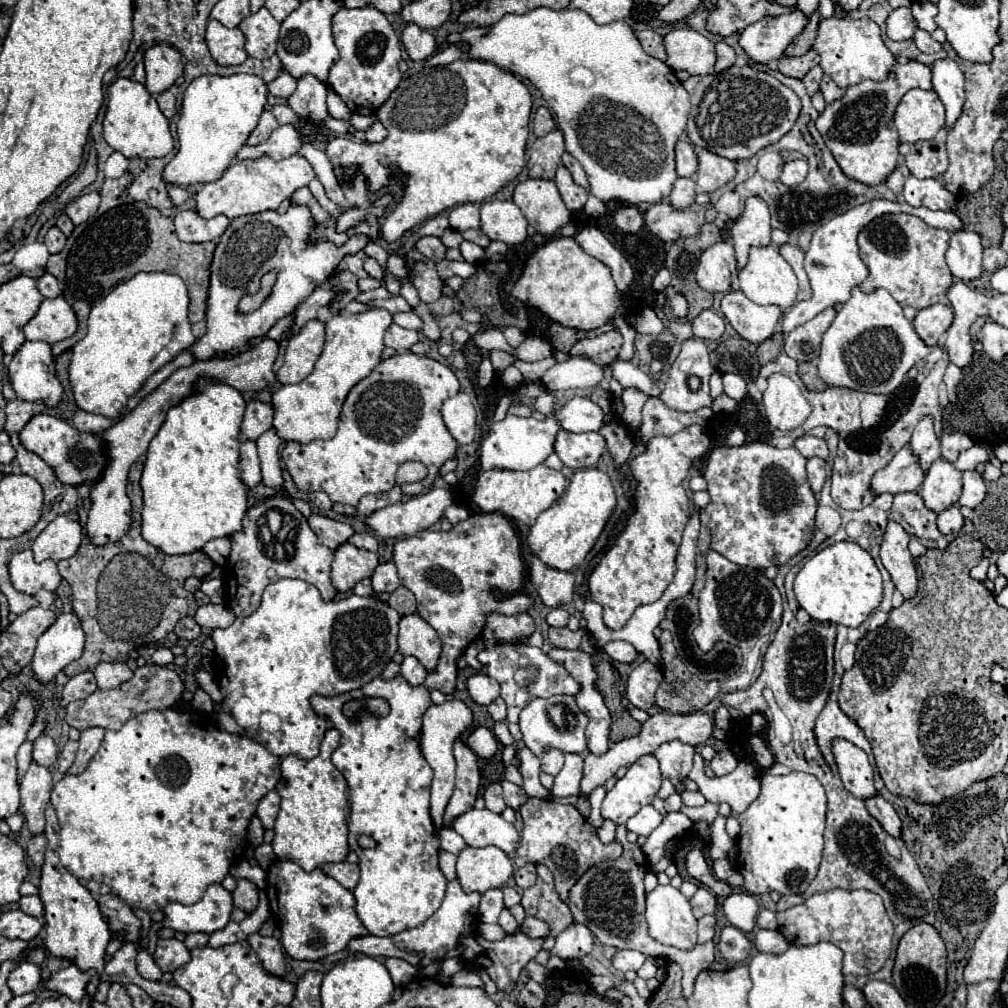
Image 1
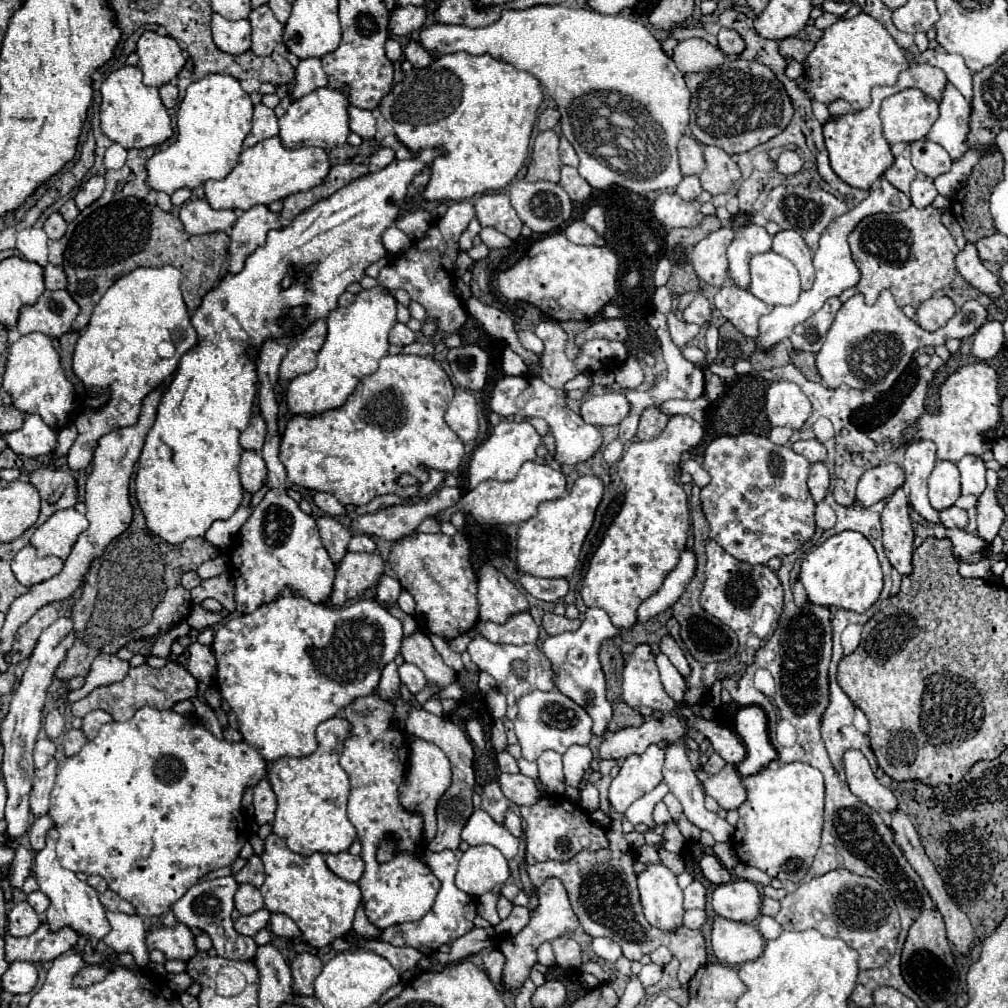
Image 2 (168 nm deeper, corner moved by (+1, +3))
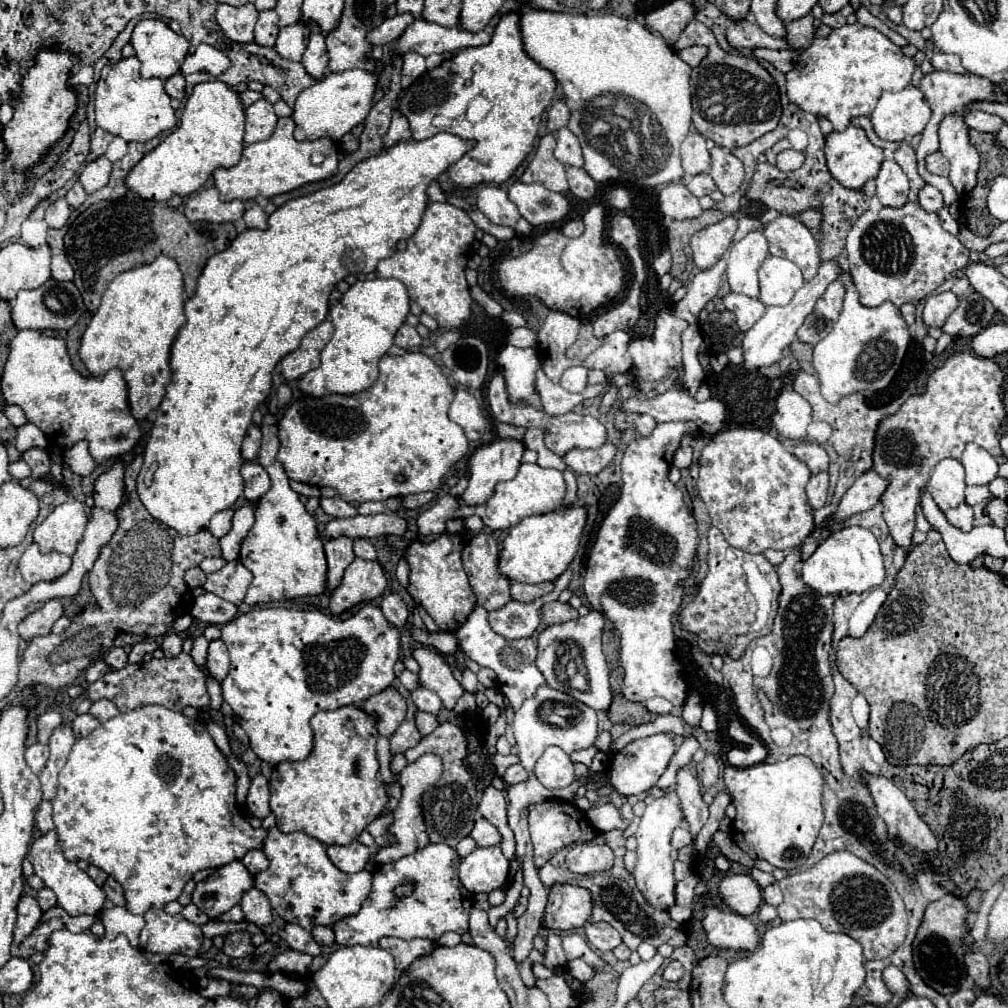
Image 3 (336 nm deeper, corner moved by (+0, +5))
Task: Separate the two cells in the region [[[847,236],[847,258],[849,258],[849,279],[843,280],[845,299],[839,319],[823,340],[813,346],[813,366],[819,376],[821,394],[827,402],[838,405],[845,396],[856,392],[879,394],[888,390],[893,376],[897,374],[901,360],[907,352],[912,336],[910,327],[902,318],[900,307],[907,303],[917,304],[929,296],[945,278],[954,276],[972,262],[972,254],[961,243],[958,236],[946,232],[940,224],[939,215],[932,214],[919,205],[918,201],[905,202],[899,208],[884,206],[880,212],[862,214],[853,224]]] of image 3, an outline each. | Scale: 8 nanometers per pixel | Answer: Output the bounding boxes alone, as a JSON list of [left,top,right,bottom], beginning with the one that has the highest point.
[[847,201,972,308],[813,279,912,405]]

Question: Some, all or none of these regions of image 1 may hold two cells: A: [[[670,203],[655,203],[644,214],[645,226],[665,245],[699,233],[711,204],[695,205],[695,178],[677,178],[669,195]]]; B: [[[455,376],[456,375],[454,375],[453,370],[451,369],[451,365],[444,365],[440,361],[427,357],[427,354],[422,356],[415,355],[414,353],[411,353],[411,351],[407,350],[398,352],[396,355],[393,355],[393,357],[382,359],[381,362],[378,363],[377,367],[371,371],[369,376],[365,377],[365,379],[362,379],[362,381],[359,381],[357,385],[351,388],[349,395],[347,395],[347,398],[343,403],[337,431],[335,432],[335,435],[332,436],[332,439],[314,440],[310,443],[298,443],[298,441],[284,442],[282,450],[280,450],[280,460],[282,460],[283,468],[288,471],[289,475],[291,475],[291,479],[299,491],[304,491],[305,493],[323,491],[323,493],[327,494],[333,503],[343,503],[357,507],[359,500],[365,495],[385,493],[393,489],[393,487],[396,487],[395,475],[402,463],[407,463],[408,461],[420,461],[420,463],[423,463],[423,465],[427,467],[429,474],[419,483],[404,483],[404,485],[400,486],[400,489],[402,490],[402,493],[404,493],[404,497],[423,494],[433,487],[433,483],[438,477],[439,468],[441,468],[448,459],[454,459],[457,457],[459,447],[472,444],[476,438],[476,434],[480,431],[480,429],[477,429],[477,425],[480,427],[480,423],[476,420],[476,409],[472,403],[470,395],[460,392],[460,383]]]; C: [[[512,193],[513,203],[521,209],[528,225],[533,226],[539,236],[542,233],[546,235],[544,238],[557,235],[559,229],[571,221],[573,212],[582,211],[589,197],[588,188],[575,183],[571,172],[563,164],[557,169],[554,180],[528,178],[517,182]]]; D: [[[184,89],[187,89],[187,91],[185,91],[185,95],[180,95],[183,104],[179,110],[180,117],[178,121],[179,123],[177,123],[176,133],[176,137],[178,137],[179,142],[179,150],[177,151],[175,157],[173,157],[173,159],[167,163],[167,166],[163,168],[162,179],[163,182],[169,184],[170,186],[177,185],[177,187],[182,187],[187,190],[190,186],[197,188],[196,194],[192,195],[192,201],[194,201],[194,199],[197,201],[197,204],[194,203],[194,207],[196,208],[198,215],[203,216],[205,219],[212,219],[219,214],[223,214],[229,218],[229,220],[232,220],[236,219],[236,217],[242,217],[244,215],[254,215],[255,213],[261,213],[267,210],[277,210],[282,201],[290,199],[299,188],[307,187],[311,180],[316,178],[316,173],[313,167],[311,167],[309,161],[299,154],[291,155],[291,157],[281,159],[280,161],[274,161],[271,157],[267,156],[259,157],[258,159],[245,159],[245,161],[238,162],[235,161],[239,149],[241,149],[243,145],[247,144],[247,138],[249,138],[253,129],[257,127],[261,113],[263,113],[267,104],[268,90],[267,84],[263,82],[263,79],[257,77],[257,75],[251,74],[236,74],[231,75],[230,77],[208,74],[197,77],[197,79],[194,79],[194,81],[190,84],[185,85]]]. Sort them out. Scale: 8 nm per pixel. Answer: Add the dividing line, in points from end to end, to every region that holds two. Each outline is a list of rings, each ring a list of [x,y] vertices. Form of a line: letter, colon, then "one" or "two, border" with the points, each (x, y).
A: two, border (670, 204), (676, 208), (694, 205)
B: two, border (460, 392), (447, 398), (440, 406), (442, 420), (448, 432), (459, 446)
C: two, border (554, 180), (564, 205), (572, 212)
D: two, border (235, 161), (218, 178), (199, 184), (196, 187)

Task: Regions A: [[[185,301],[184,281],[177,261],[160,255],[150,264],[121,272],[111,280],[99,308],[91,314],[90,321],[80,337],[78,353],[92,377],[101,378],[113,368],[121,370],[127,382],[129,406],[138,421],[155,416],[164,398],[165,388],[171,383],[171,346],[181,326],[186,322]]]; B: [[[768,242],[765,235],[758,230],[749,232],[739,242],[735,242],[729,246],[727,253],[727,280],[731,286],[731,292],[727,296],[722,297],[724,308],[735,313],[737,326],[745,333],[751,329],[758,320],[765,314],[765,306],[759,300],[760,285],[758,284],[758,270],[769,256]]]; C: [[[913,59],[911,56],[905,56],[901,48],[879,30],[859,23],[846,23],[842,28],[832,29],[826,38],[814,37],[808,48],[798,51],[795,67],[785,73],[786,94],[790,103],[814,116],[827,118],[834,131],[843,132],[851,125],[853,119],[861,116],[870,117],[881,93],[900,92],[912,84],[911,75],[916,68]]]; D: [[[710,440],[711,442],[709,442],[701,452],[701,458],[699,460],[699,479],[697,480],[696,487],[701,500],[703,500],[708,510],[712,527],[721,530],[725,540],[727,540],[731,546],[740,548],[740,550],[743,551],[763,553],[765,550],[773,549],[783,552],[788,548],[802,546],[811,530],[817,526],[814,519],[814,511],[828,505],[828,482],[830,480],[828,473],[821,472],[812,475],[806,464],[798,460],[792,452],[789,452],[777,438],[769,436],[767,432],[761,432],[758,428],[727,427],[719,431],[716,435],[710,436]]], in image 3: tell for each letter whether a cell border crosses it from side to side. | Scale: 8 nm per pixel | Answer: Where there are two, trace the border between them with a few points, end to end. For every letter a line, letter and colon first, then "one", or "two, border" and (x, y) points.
A: one
B: two, border (731, 292), (735, 291), (758, 299)
C: one
D: two, border (811, 474), (806, 482), (805, 495), (806, 502), (813, 511)

